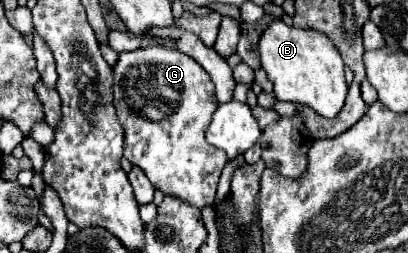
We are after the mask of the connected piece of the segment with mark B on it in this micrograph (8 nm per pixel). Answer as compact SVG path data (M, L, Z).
M274 20L258 42L262 68L266 70L276 100L304 104L324 118L334 118L346 100L348 84L344 80L344 62L332 42L320 32L308 32L302 28L286 26L282 20Z

